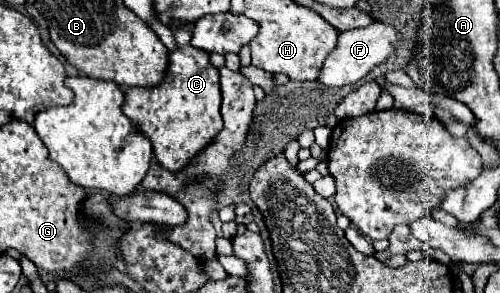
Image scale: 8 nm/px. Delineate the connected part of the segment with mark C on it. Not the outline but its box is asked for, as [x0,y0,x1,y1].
[124,20,220,170]

